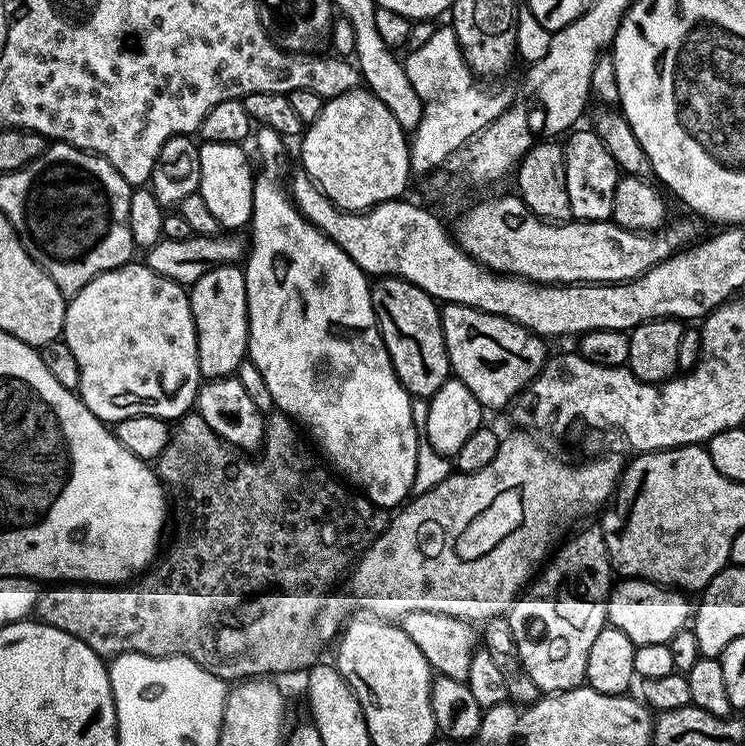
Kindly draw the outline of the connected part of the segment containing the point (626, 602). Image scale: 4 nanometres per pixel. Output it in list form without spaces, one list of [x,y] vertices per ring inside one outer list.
[[[624,578],[608,594],[608,624],[622,630],[636,645],[646,643],[671,644],[679,632],[689,627],[694,616],[693,601],[683,591],[651,584],[648,580]]]

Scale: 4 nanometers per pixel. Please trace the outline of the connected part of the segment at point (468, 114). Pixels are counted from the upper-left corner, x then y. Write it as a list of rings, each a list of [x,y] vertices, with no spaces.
[[[450,26],[437,27],[436,33],[428,42],[413,52],[408,52],[404,69],[414,90],[418,90],[424,111],[415,132],[410,136],[413,173],[428,174],[439,169],[448,156],[499,118],[510,105],[510,97],[504,92],[492,92],[489,96],[484,93],[484,88],[480,85],[483,83],[468,68],[456,32]]]

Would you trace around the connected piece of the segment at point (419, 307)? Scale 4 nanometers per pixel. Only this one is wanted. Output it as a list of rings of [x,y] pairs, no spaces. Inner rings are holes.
[[[397,276],[377,279],[371,290],[376,324],[398,382],[413,398],[431,398],[450,379],[448,351],[437,301],[426,294],[426,290],[418,290],[418,286]]]

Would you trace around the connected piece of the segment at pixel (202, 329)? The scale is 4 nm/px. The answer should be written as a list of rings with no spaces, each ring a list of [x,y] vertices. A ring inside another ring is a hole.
[[[236,264],[211,268],[188,292],[190,310],[196,327],[198,366],[204,380],[222,380],[231,377],[248,356],[248,299],[244,269]]]

